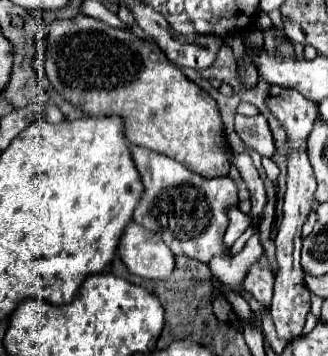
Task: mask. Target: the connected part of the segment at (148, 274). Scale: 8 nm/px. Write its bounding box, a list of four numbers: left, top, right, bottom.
[118,222,174,280]

